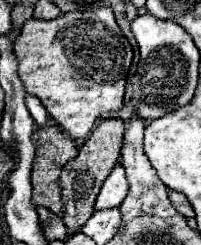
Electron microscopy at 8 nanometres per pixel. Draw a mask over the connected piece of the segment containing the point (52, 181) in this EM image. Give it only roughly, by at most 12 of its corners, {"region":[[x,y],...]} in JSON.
{"region":[[58,125],[32,133],[32,205],[62,213],[60,171],[78,149]]}

